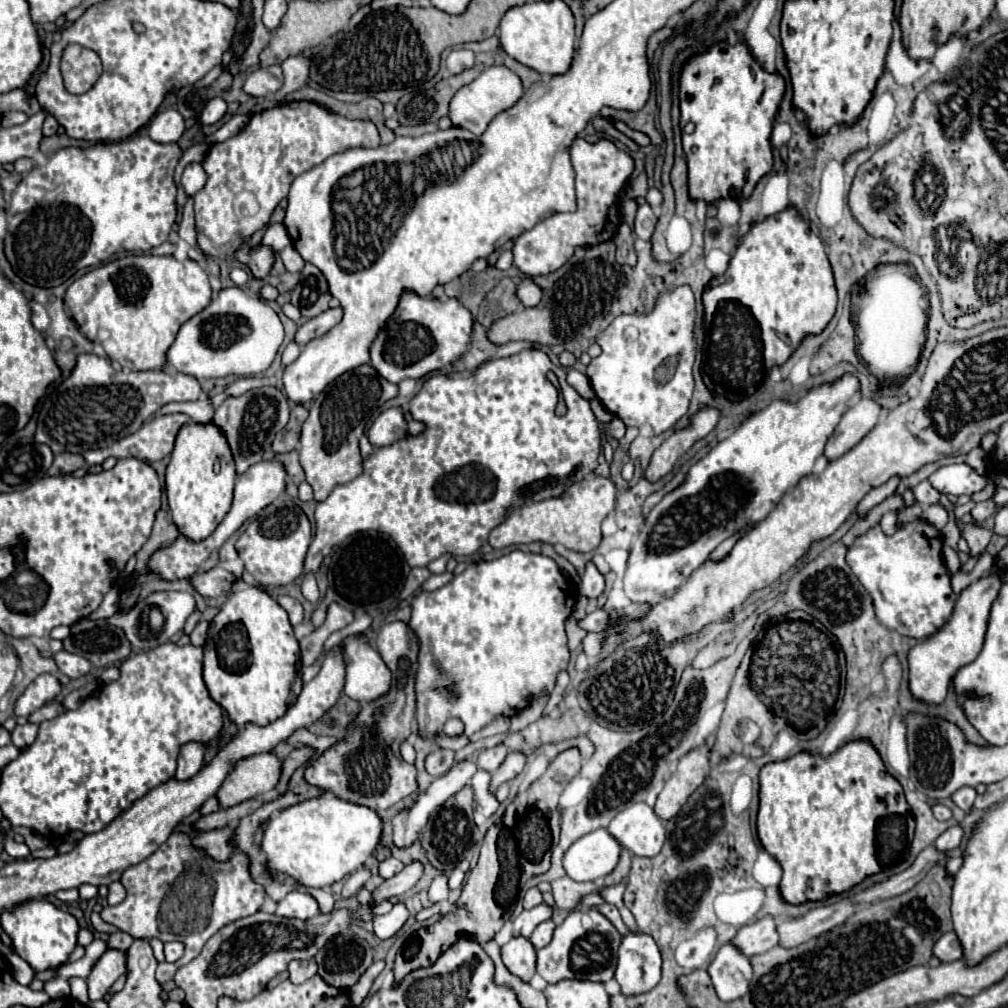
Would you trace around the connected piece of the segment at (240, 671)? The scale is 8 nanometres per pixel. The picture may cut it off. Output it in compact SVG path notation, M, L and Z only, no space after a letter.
M242 576L232 582L224 604L210 622L208 638L204 642L204 682L210 690L210 696L228 712L236 724L254 722L258 726L266 726L280 718L288 706L296 702L302 690L300 648L286 610L282 610L282 606L278 606L278 602L266 590L262 590L262 586L248 584Z

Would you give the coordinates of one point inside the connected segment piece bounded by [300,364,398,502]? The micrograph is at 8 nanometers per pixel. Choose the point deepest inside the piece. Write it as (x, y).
(330, 455)

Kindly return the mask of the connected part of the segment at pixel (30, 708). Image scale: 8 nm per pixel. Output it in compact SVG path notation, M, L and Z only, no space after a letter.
M40 674L16 700L14 716L30 716L60 694L60 682L52 674Z

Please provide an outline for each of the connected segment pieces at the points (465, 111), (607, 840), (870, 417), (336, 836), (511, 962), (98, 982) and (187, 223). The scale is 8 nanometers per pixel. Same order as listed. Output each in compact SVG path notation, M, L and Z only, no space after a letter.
M488 66L474 82L466 84L452 98L450 120L454 126L466 128L474 134L482 134L486 130L486 126L492 122L492 118L496 114L500 114L502 110L508 110L510 106L514 106L518 102L518 98L522 98L522 94L524 94L522 82L512 70L508 70L506 66Z
M598 828L568 848L564 856L566 874L578 882L600 880L616 868L620 850L618 840L606 828Z
M858 398L842 416L840 424L836 426L830 442L826 444L824 456L828 460L836 460L854 448L882 418L882 406L874 398Z
M324 794L294 804L264 824L262 850L268 854L268 868L286 872L308 888L328 888L366 864L382 840L384 820L368 806L342 802L334 794Z
M512 936L512 940L502 946L502 960L508 970L524 982L530 982L536 972L536 950L528 938Z
M106 950L104 956L92 968L88 976L88 998L100 1000L106 990L126 972L126 954L118 950Z
M188 198L184 208L182 208L182 220L178 226L178 236L188 242L190 246L198 246L196 244L196 228L194 228L194 208L192 208L192 200Z

